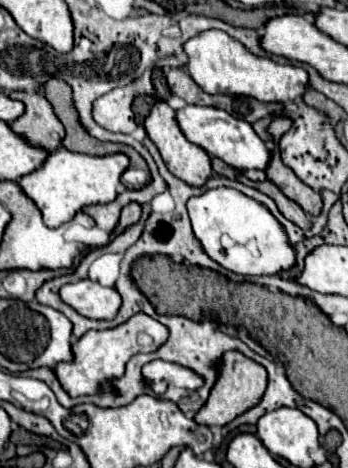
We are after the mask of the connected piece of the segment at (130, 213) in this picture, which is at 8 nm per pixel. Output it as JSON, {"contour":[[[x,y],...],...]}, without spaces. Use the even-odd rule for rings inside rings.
{"contour":[[[129,202],[121,210],[121,216],[119,216],[119,222],[117,222],[117,230],[123,230],[131,222],[139,222],[139,216],[141,216],[141,206],[137,202]]]}

